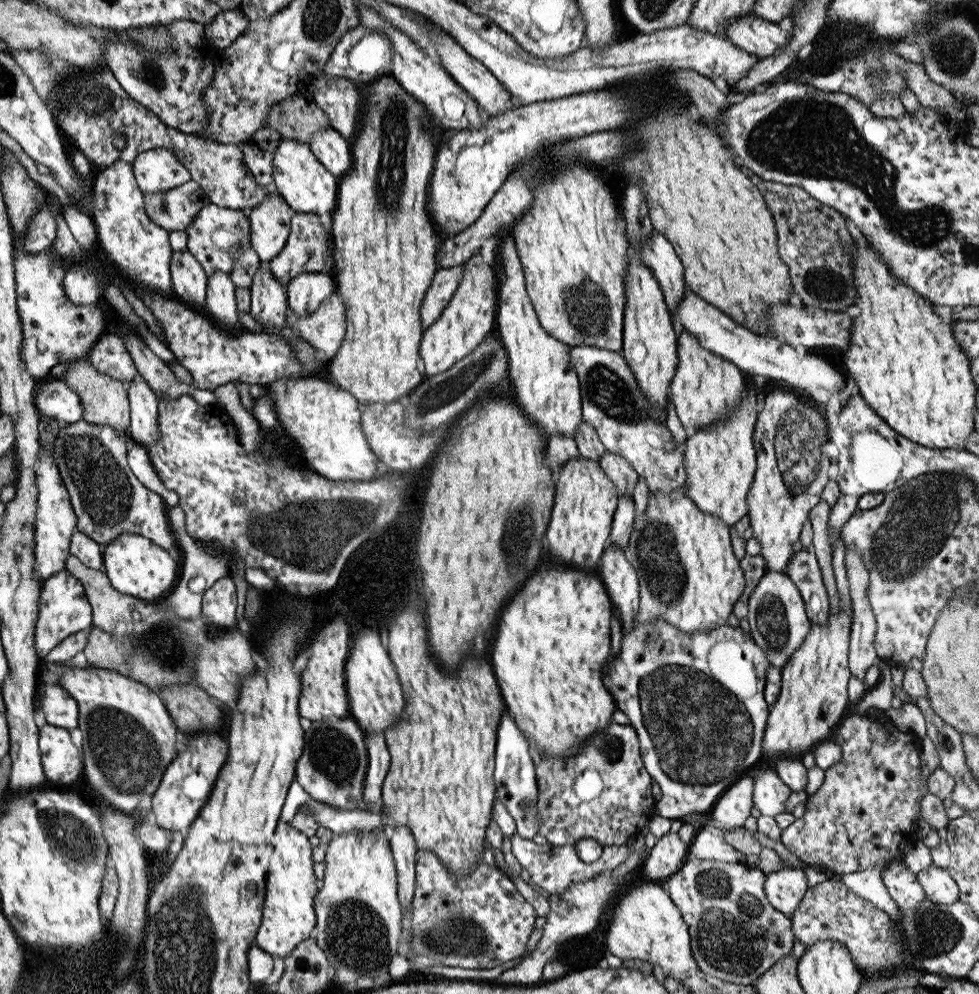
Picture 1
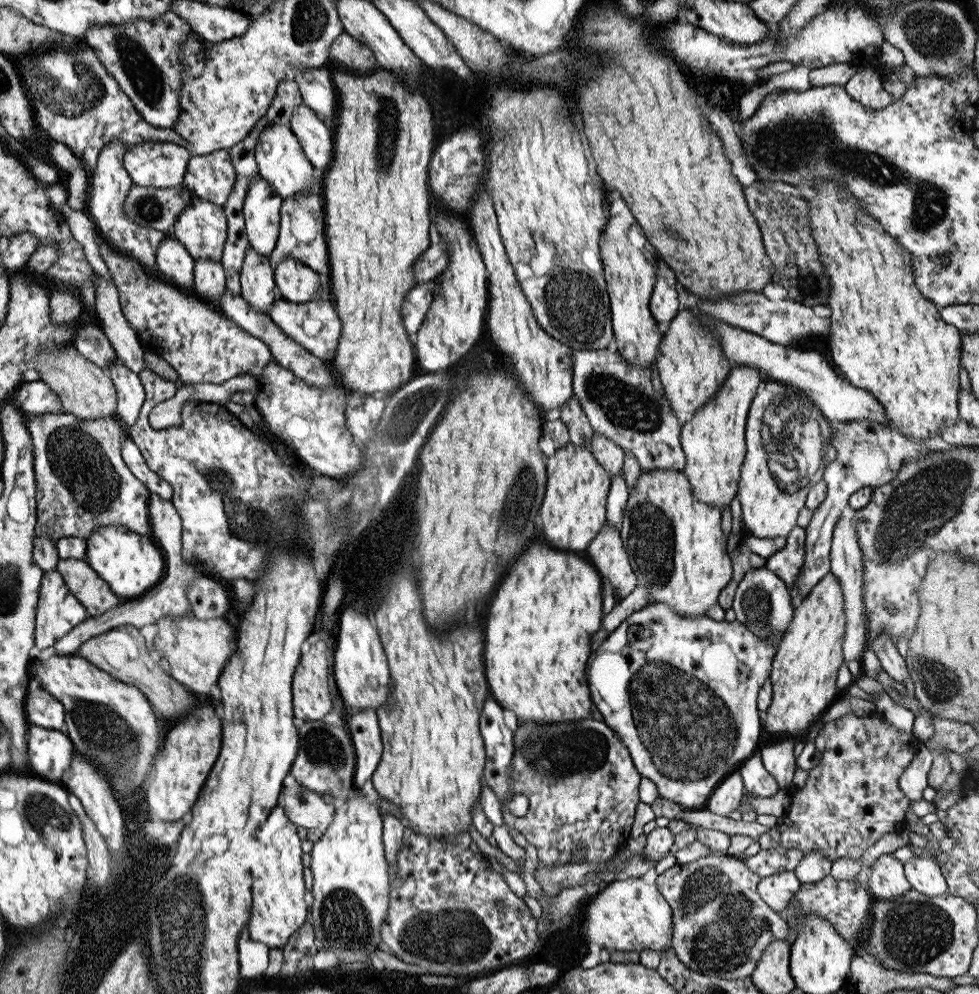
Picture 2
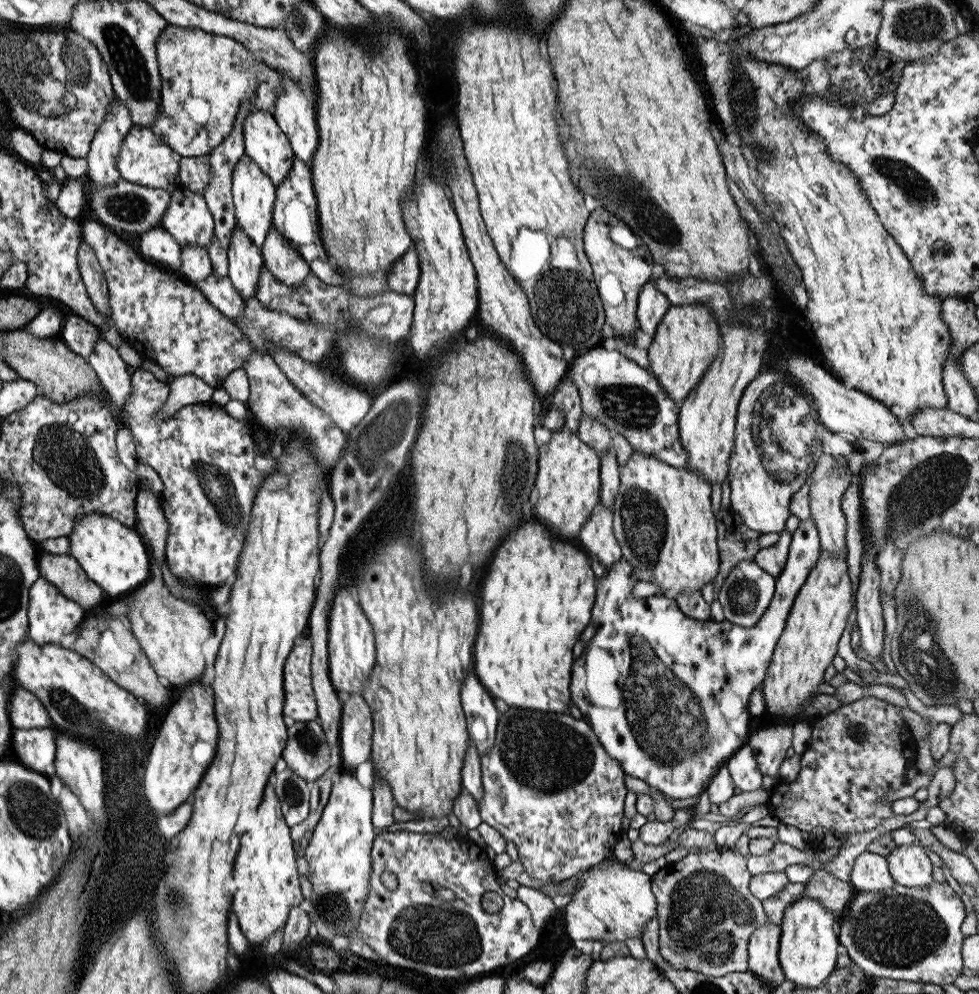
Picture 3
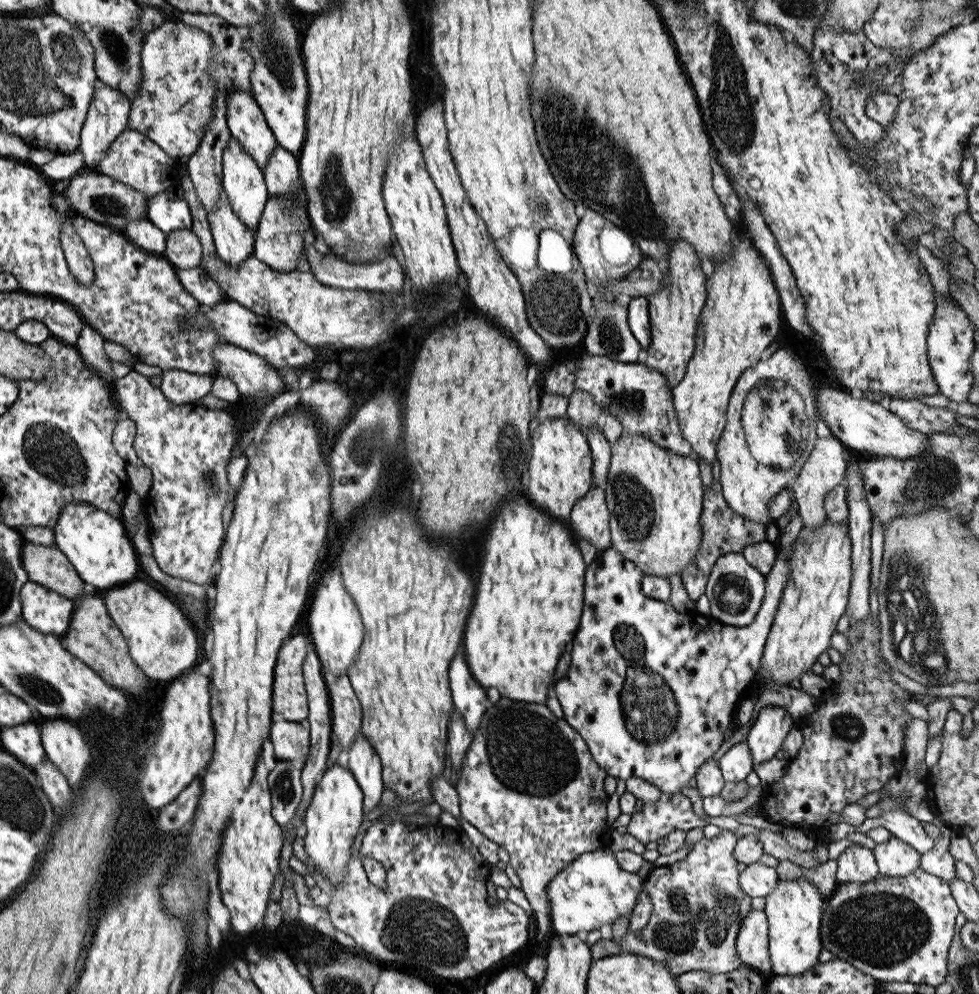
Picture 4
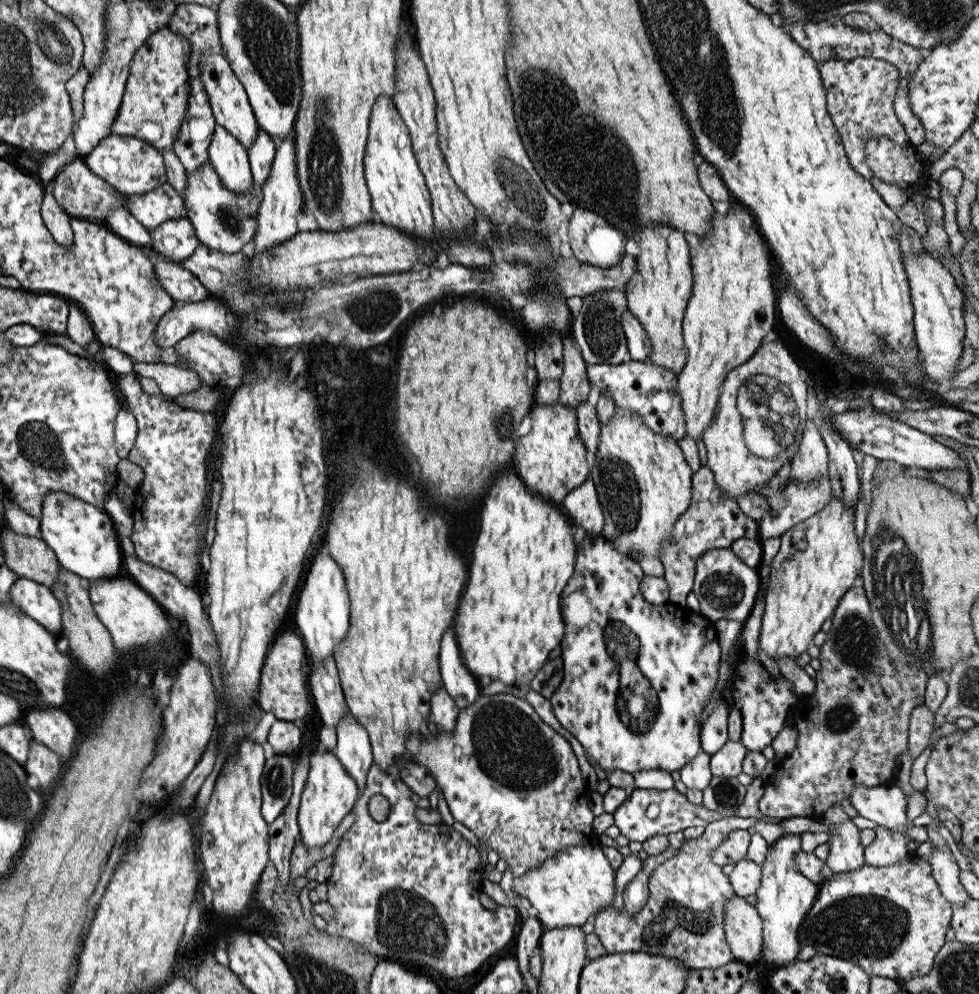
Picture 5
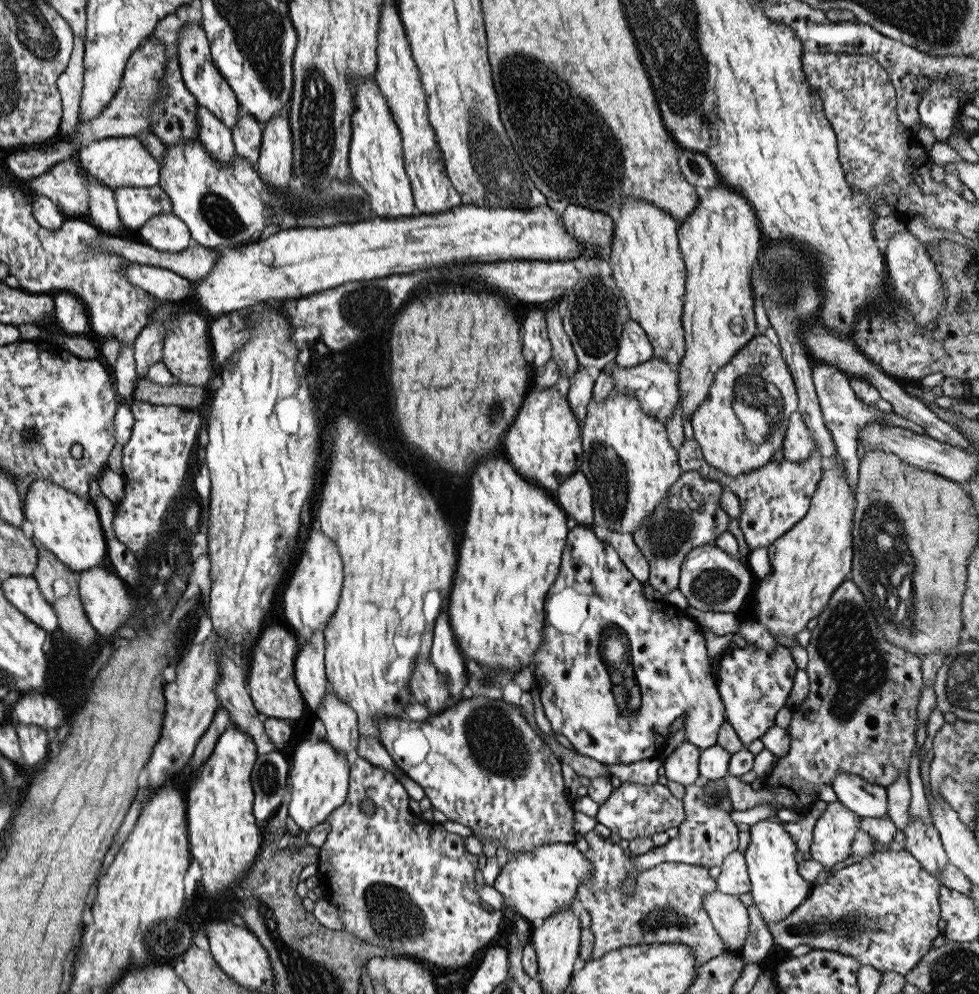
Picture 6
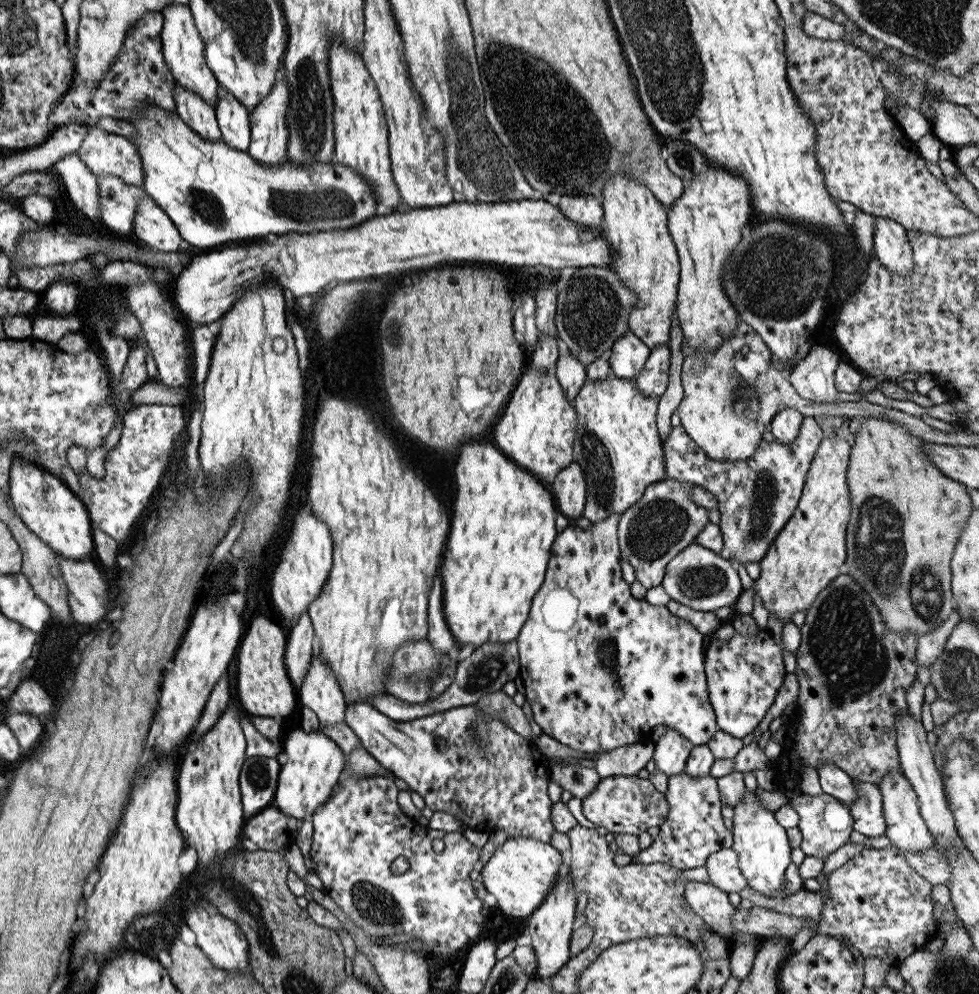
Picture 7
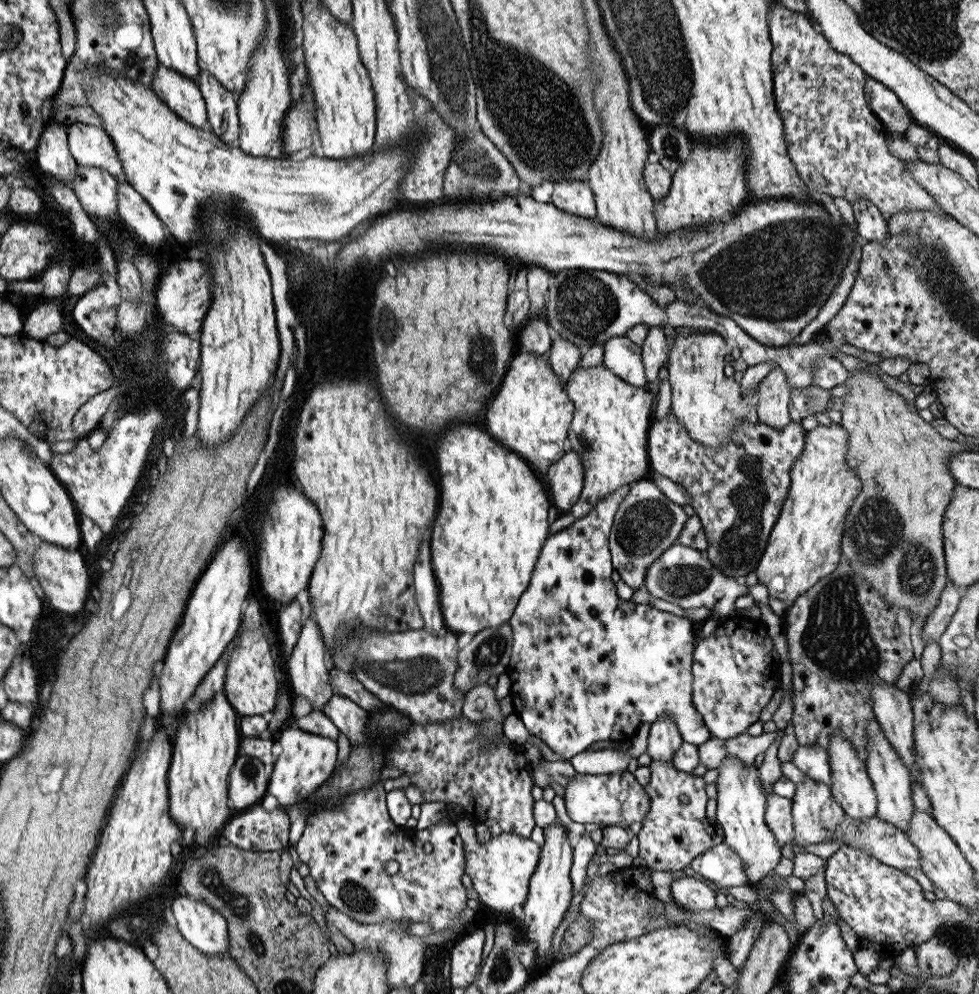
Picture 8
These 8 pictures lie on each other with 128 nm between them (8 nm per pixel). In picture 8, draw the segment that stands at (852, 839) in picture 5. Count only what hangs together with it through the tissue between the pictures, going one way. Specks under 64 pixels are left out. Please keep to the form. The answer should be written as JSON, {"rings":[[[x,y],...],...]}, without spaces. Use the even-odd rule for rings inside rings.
{"rings":[[[807,776],[805,783],[796,786],[796,793],[791,798],[792,822],[794,822],[793,842],[796,849],[799,851],[812,844],[831,842],[834,838],[834,830],[844,822],[844,809],[832,798],[831,790],[823,783],[815,782]]]}

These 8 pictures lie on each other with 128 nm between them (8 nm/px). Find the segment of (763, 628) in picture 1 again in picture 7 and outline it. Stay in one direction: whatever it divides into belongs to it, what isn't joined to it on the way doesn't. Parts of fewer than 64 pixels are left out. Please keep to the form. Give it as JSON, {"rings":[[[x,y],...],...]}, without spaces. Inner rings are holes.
{"rings":[[[698,543],[686,546],[680,554],[676,554],[666,564],[664,569],[666,574],[660,585],[664,587],[672,600],[700,612],[718,610],[724,606],[734,607],[745,590],[738,572],[732,567],[731,560]]]}

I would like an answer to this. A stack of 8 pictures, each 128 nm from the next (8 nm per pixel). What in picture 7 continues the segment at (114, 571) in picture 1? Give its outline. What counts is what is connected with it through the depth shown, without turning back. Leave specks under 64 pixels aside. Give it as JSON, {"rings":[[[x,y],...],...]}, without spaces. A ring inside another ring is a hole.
{"rings":[[[13,457],[8,496],[22,522],[58,556],[70,560],[86,560],[94,554],[94,529],[88,510],[80,496],[59,478],[24,457]]]}

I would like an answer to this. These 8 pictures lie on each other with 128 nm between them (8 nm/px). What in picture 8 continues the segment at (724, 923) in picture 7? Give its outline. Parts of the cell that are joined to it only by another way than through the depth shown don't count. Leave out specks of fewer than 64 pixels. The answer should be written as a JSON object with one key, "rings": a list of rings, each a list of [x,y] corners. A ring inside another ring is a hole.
{"rings":[[[694,877],[674,878],[671,884],[676,904],[687,910],[716,910],[716,891]]]}

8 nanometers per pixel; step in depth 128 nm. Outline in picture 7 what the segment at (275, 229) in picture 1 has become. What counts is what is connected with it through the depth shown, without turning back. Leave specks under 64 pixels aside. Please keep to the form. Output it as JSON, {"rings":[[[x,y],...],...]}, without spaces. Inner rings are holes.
{"rings":[[[176,82],[174,101],[177,115],[194,131],[210,142],[222,141],[222,131],[218,126],[216,109],[210,106],[202,96],[186,90]]]}

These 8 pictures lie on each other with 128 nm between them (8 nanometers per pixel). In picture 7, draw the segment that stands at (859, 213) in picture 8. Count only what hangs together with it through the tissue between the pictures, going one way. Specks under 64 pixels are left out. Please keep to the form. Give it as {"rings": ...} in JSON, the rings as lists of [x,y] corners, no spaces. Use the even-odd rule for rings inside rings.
{"rings":[[[876,217],[873,255],[889,271],[904,279],[912,279],[915,274],[915,261],[907,229],[904,225]]]}

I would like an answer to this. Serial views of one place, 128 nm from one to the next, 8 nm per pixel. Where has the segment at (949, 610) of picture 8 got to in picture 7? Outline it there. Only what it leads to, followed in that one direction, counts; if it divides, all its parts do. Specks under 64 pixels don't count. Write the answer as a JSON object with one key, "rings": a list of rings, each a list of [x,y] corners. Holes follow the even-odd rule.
{"rings":[[[958,608],[952,610],[952,614],[948,616],[948,620],[944,620],[936,630],[924,634],[917,638],[917,664],[919,666],[932,666],[934,662],[940,660],[940,656],[944,652],[948,636],[954,632],[957,624],[960,623],[960,614]]]}

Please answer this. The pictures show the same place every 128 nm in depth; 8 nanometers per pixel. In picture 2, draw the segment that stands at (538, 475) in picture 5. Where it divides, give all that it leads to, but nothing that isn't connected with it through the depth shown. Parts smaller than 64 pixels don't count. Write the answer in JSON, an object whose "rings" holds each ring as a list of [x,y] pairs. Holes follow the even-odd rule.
{"rings":[[[572,442],[545,460],[546,494],[540,506],[540,536],[559,550],[587,557],[588,544],[606,526],[606,498],[610,492],[611,476],[598,464],[590,449],[580,448]]]}

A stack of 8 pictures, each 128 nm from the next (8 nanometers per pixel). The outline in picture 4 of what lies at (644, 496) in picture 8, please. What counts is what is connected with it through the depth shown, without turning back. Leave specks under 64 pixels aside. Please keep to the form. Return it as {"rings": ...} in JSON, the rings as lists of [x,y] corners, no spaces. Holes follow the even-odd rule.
{"rings":[[[714,478],[714,484],[710,488],[704,488],[704,502],[702,502],[703,514],[700,519],[702,523],[702,544],[694,558],[693,564],[684,568],[680,574],[682,583],[690,595],[690,599],[697,601],[706,592],[708,576],[712,572],[712,566],[720,556],[728,552],[740,553],[750,544],[758,544],[766,541],[766,526],[752,520],[742,518],[742,515],[735,514],[728,506],[725,498],[722,498],[722,487],[720,480]]]}

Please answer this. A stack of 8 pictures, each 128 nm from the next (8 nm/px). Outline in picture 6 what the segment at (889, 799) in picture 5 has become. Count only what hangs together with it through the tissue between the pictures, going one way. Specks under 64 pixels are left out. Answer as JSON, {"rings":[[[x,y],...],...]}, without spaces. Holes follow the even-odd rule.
{"rings":[[[840,774],[832,784],[838,800],[859,817],[888,817],[888,792],[886,787],[866,782],[860,776]]]}

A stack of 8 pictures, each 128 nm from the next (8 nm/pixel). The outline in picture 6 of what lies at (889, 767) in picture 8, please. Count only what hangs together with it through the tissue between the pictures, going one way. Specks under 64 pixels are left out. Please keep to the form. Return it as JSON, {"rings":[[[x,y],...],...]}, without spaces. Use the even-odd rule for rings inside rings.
{"rings":[[[909,818],[909,824],[901,831],[905,834],[905,850],[935,877],[949,864],[938,829],[930,824]]]}

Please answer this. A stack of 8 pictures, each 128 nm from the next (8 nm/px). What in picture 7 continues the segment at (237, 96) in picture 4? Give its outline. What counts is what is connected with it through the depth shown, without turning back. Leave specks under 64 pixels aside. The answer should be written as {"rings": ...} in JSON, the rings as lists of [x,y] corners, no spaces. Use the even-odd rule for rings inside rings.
{"rings":[[[174,4],[166,6],[162,10],[164,15],[164,28],[162,28],[162,53],[172,76],[177,80],[180,86],[186,90],[192,90],[194,94],[202,96],[210,106],[218,104],[218,88],[220,83],[214,76],[214,73],[206,65],[204,58],[204,43],[198,29],[196,28],[194,17],[187,5]]]}

